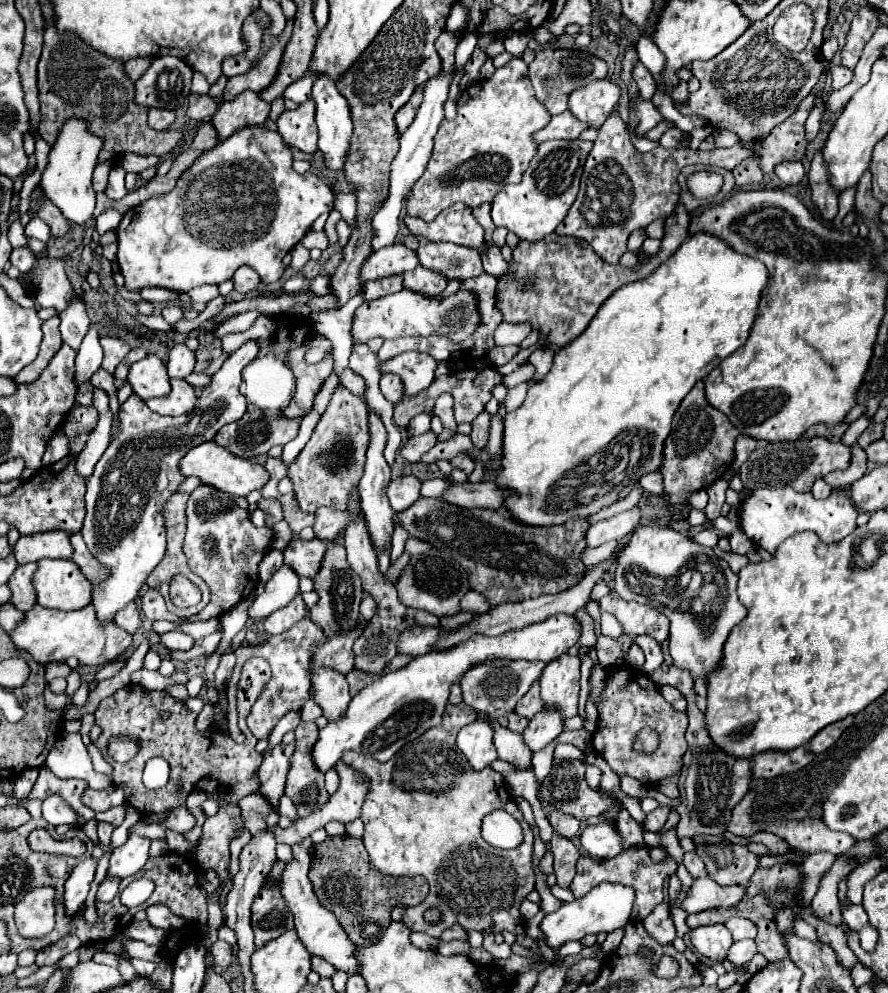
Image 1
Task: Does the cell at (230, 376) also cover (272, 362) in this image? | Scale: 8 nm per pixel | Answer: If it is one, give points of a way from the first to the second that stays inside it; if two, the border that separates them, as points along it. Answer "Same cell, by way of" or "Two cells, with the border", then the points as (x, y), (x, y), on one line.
Two cells, with the border (214, 440), (216, 434), (226, 424), (237, 422), (246, 413), (247, 400), (241, 393), (241, 373), (259, 354)

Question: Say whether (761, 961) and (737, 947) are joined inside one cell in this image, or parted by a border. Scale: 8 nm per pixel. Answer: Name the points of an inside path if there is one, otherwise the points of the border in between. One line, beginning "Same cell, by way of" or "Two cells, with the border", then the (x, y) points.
Two cells, with the border (739, 968), (740, 966), (748, 965), (748, 963), (753, 959), (757, 952)

